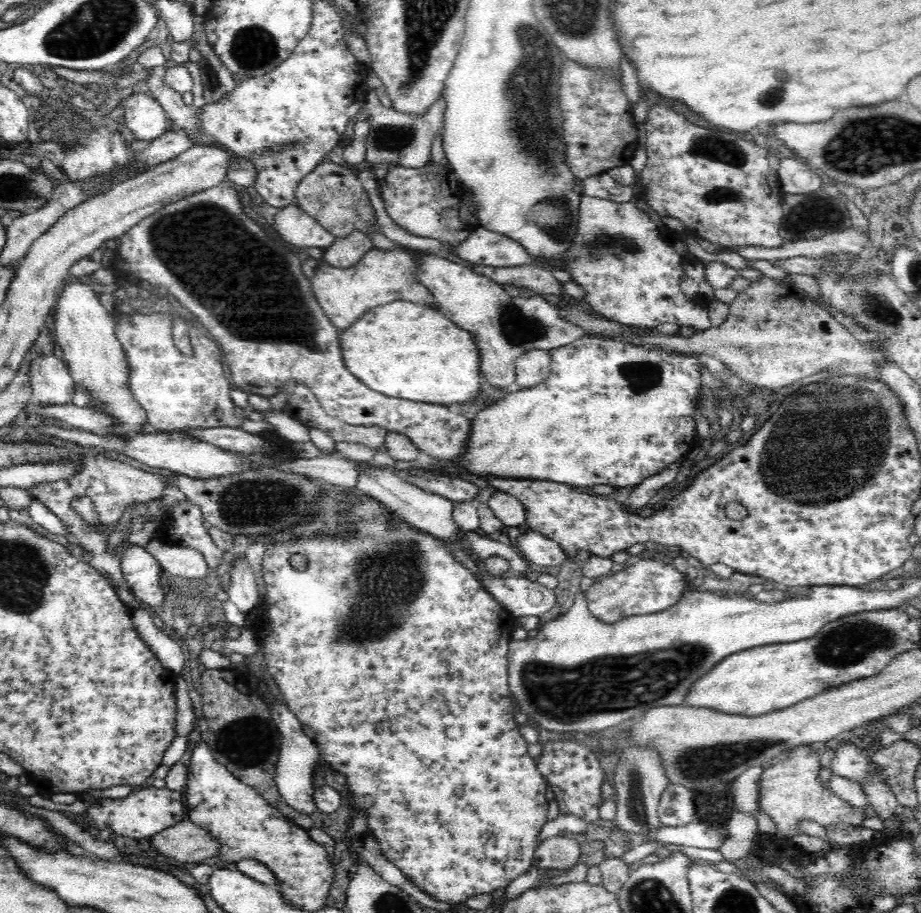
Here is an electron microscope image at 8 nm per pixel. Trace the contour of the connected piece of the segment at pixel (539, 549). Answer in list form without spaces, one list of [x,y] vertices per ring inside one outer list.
[[[534,530],[521,534],[517,538],[516,547],[524,559],[540,567],[556,567],[569,560],[561,544]]]

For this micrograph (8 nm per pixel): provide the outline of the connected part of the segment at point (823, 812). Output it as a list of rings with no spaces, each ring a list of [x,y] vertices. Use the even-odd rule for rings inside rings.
[[[817,743],[793,747],[788,756],[778,759],[762,772],[762,778],[758,782],[758,807],[762,813],[772,817],[772,821],[776,823],[774,833],[779,837],[798,836],[800,831],[797,824],[801,820],[813,820],[827,828],[839,823],[861,825],[862,821],[872,814],[870,806],[855,807],[820,783],[818,774],[822,767],[821,753],[821,745]]]

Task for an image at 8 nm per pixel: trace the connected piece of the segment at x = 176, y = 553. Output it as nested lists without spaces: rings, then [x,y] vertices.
[[[153,538],[145,547],[159,562],[161,569],[183,578],[202,578],[207,575],[208,563],[204,556],[192,548],[175,546]]]

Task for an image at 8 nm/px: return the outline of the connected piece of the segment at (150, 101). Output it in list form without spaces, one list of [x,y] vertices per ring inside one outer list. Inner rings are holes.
[[[148,92],[135,93],[126,98],[124,107],[126,126],[133,136],[142,141],[156,141],[166,132],[167,114],[160,103]]]

